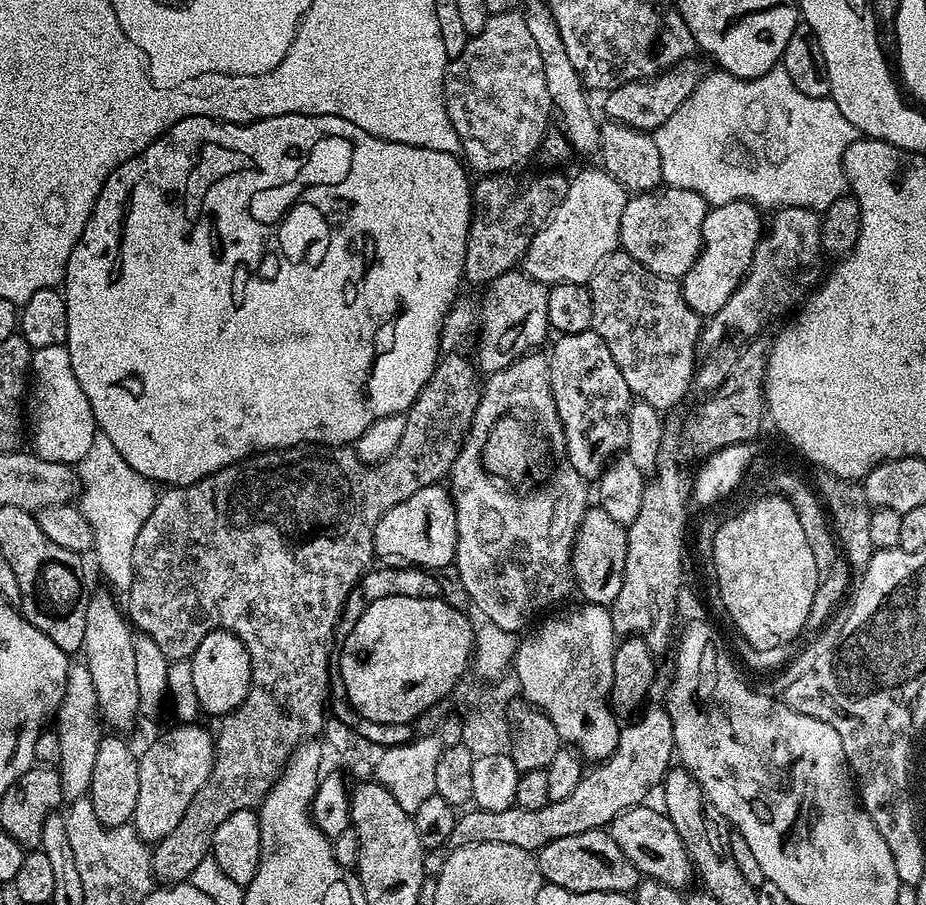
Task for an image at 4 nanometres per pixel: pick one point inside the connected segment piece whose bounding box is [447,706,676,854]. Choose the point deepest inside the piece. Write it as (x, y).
(621, 781)

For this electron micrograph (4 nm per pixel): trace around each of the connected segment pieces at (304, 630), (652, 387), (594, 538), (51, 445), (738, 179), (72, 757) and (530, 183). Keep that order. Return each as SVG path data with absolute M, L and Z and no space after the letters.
M452 350L447 353L437 363L434 374L430 382L420 391L420 397L415 400L411 408L406 413L406 430L402 434L402 442L394 450L392 456L387 456L379 464L363 464L363 466L354 466L352 462L356 454L350 454L350 446L321 446L318 444L301 444L295 448L274 448L270 452L258 452L254 456L247 456L236 464L226 466L206 478L202 478L193 484L187 484L181 488L168 486L157 495L154 510L150 510L150 518L142 522L142 530L138 530L138 538L134 538L134 582L128 587L126 599L128 599L128 608L126 604L126 616L133 629L141 636L149 636L166 654L168 661L183 660L190 646L195 646L206 638L206 634L211 632L229 632L234 634L246 646L246 654L250 654L252 663L252 689L246 694L244 701L229 712L227 716L219 721L220 733L215 733L216 757L214 766L210 770L210 778L194 794L190 806L186 806L186 814L182 814L178 826L166 834L166 838L158 841L152 848L152 874L161 885L182 884L191 881L194 870L198 867L198 862L209 859L214 842L214 833L218 831L218 826L234 814L234 810L253 810L259 809L264 796L272 788L277 776L280 775L280 769L288 760L288 753L303 744L306 740L319 737L324 731L324 721L326 719L326 705L329 703L329 682L328 672L330 663L328 659L333 659L334 644L332 648L332 635L336 632L336 619L342 616L345 611L344 603L347 595L350 594L361 576L364 575L374 560L374 530L386 514L394 506L406 502L410 494L418 494L427 484L441 483L449 475L452 464L458 458L460 445L467 438L468 431L471 428L471 420L474 418L475 411L478 408L479 398L482 387L482 376L478 371L477 365L471 359L459 356L459 351Z
M623 250L611 252L601 262L592 275L590 287L594 302L591 331L598 333L602 342L610 346L610 354L614 362L618 362L618 370L622 370L622 378L626 378L626 386L630 386L633 397L661 410L674 407L687 394L688 387L689 390L693 387L698 367L696 348L702 331L702 317L686 302L683 287L671 276L659 276L646 270L646 266Z
M592 506L585 511L582 522L576 531L576 539L572 541L572 579L577 593L581 592L583 599L590 604L603 604L610 606L614 598L618 598L618 590L622 590L622 578L624 577L624 567L626 566L626 538L628 529L625 525L614 522L606 510L598 506Z
M63 344L58 346L42 346L32 353L30 365L30 440L35 455L43 460L58 462L59 464L79 465L82 458L98 435L94 410L90 410L90 402L86 402L86 394L78 377L74 375L74 366L70 366L70 354Z
M783 66L771 68L766 74L753 80L743 80L723 70L715 71L705 74L690 94L690 98L686 98L686 102L682 102L682 106L678 106L678 110L674 110L674 114L670 114L670 118L666 118L666 122L662 122L662 126L656 128L654 135L658 146L658 158L662 158L662 181L667 187L694 190L694 194L698 194L710 206L748 200L761 210L811 208L818 213L823 213L839 196L849 191L848 179L844 177L844 155L848 147L858 139L858 133L850 122L846 122L846 114L838 110L834 101L830 98L819 100L810 98L810 94L802 94L802 90L798 90L798 86L790 82L790 74L786 74Z
M73 663L69 667L64 697L56 708L54 717L54 731L58 734L58 747L62 749L58 771L62 782L62 794L68 802L87 797L90 778L94 778L94 761L98 755L98 742L102 735L102 717L98 694L94 690L94 678L90 678L87 663L79 663Z
M544 170L537 176L526 176L522 180L516 174L484 174L480 181L472 184L472 221L466 238L466 262L464 263L464 280L467 283L487 286L494 278L513 271L523 261L530 242L548 225L554 210L566 198L569 177L560 170Z

